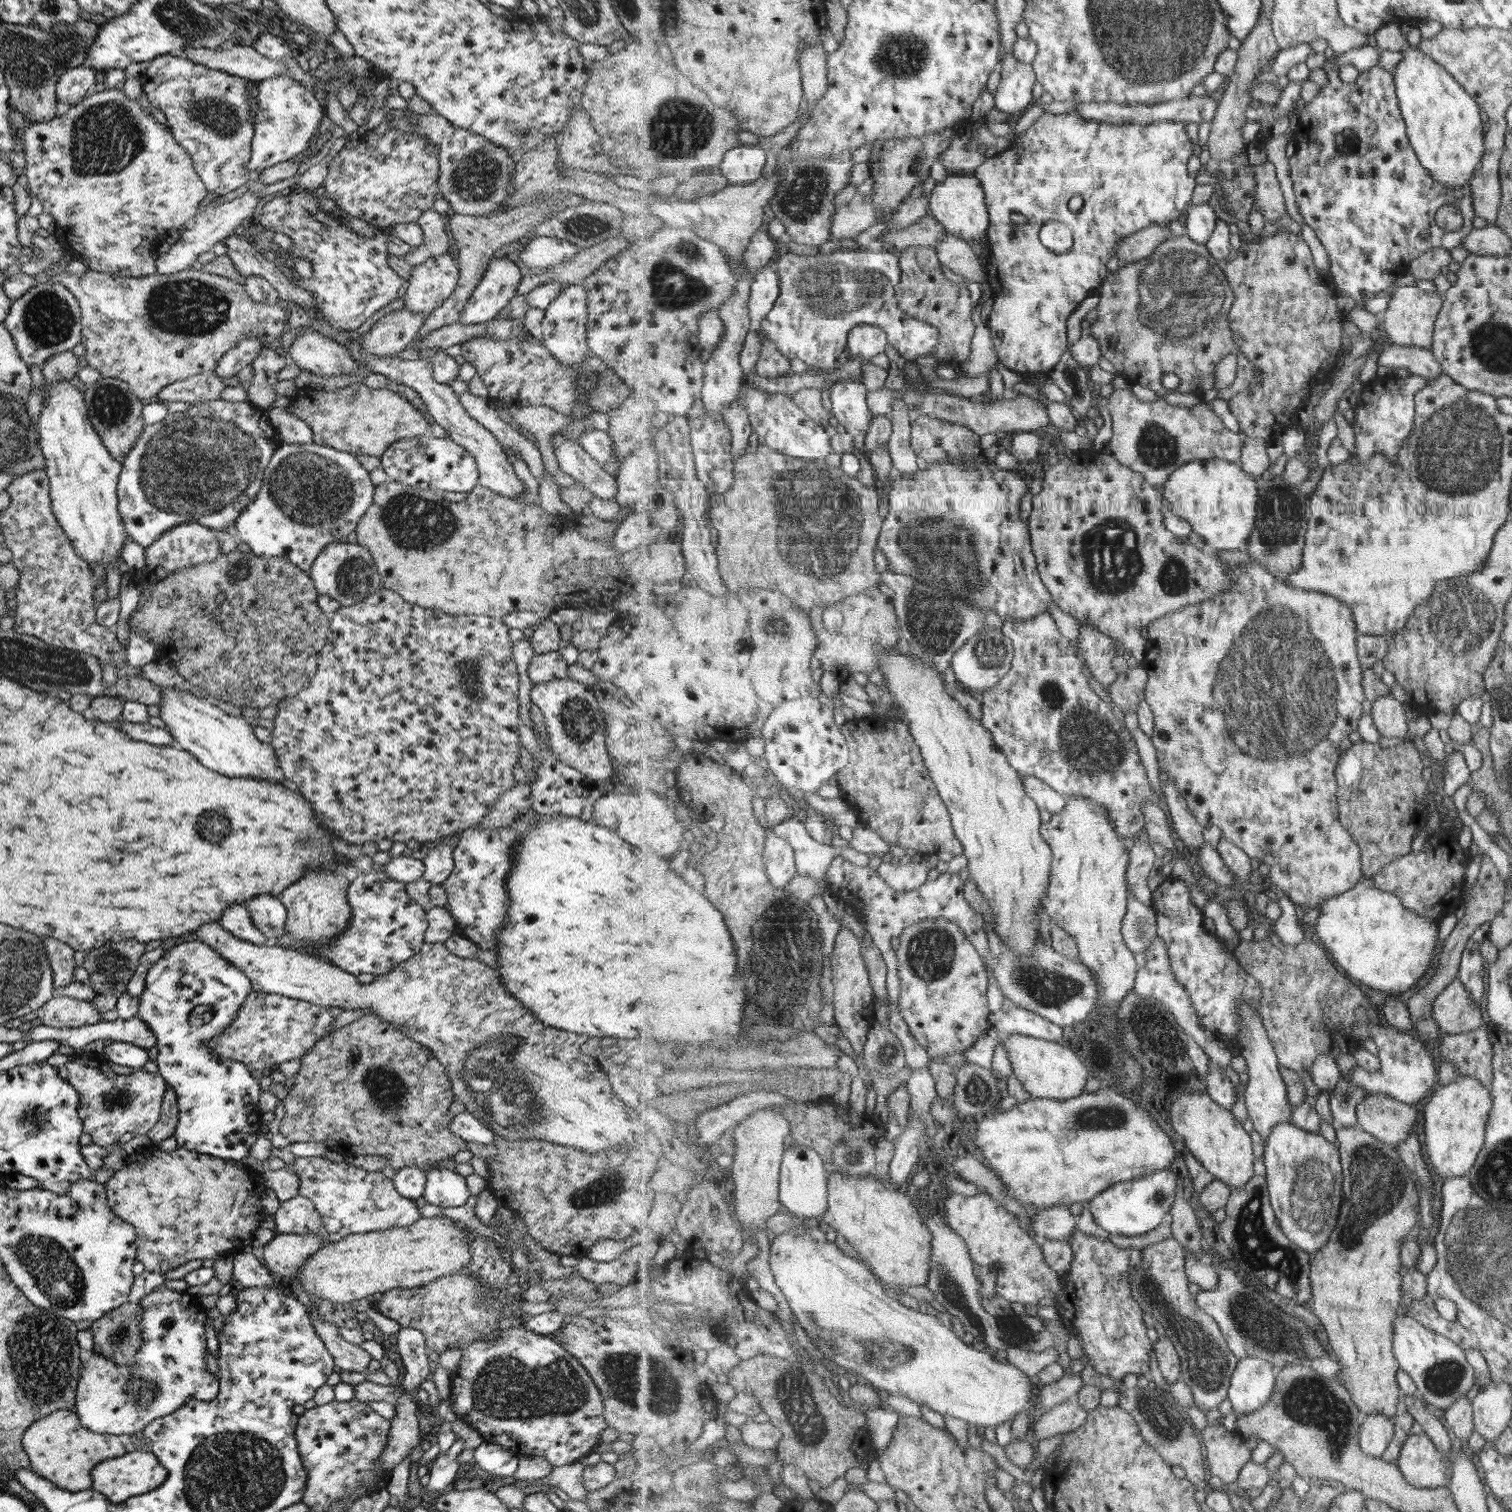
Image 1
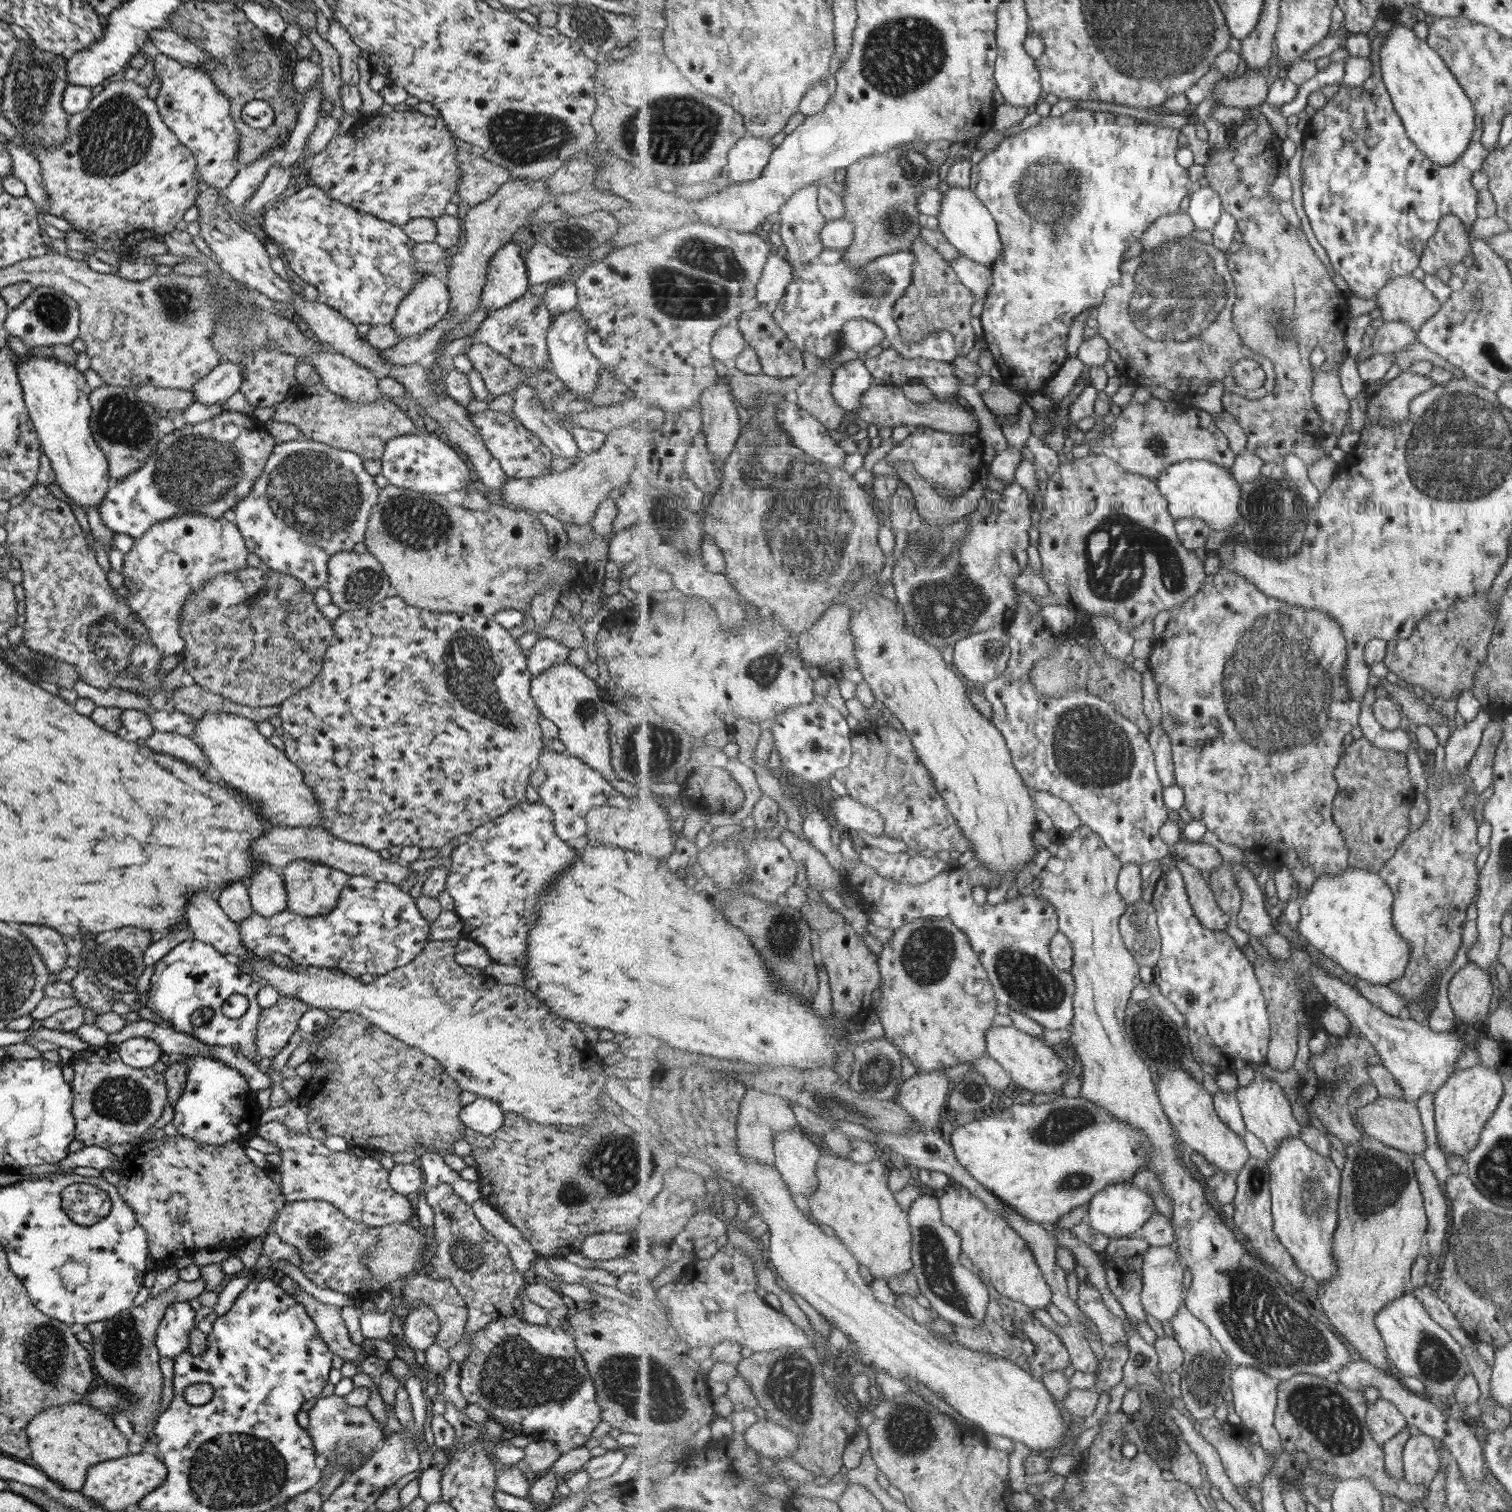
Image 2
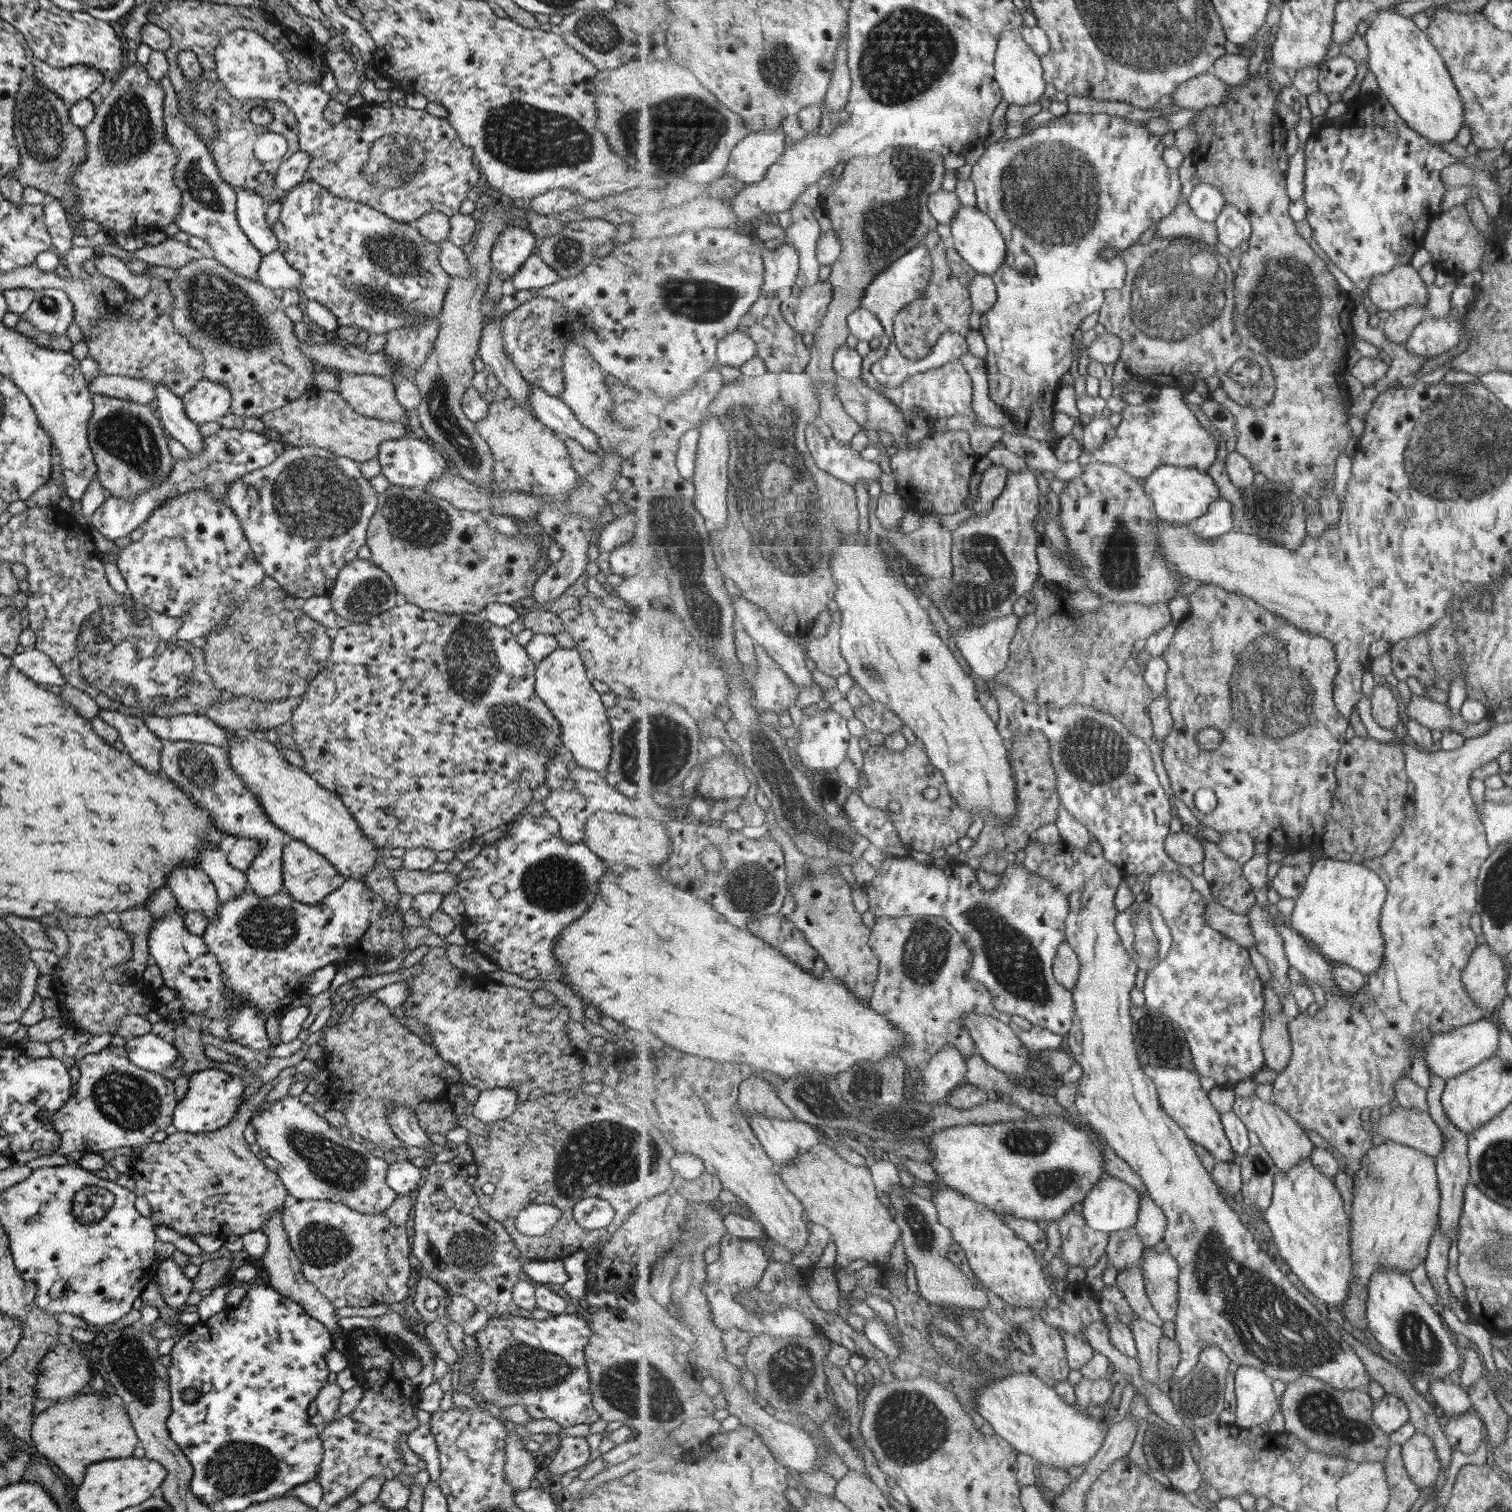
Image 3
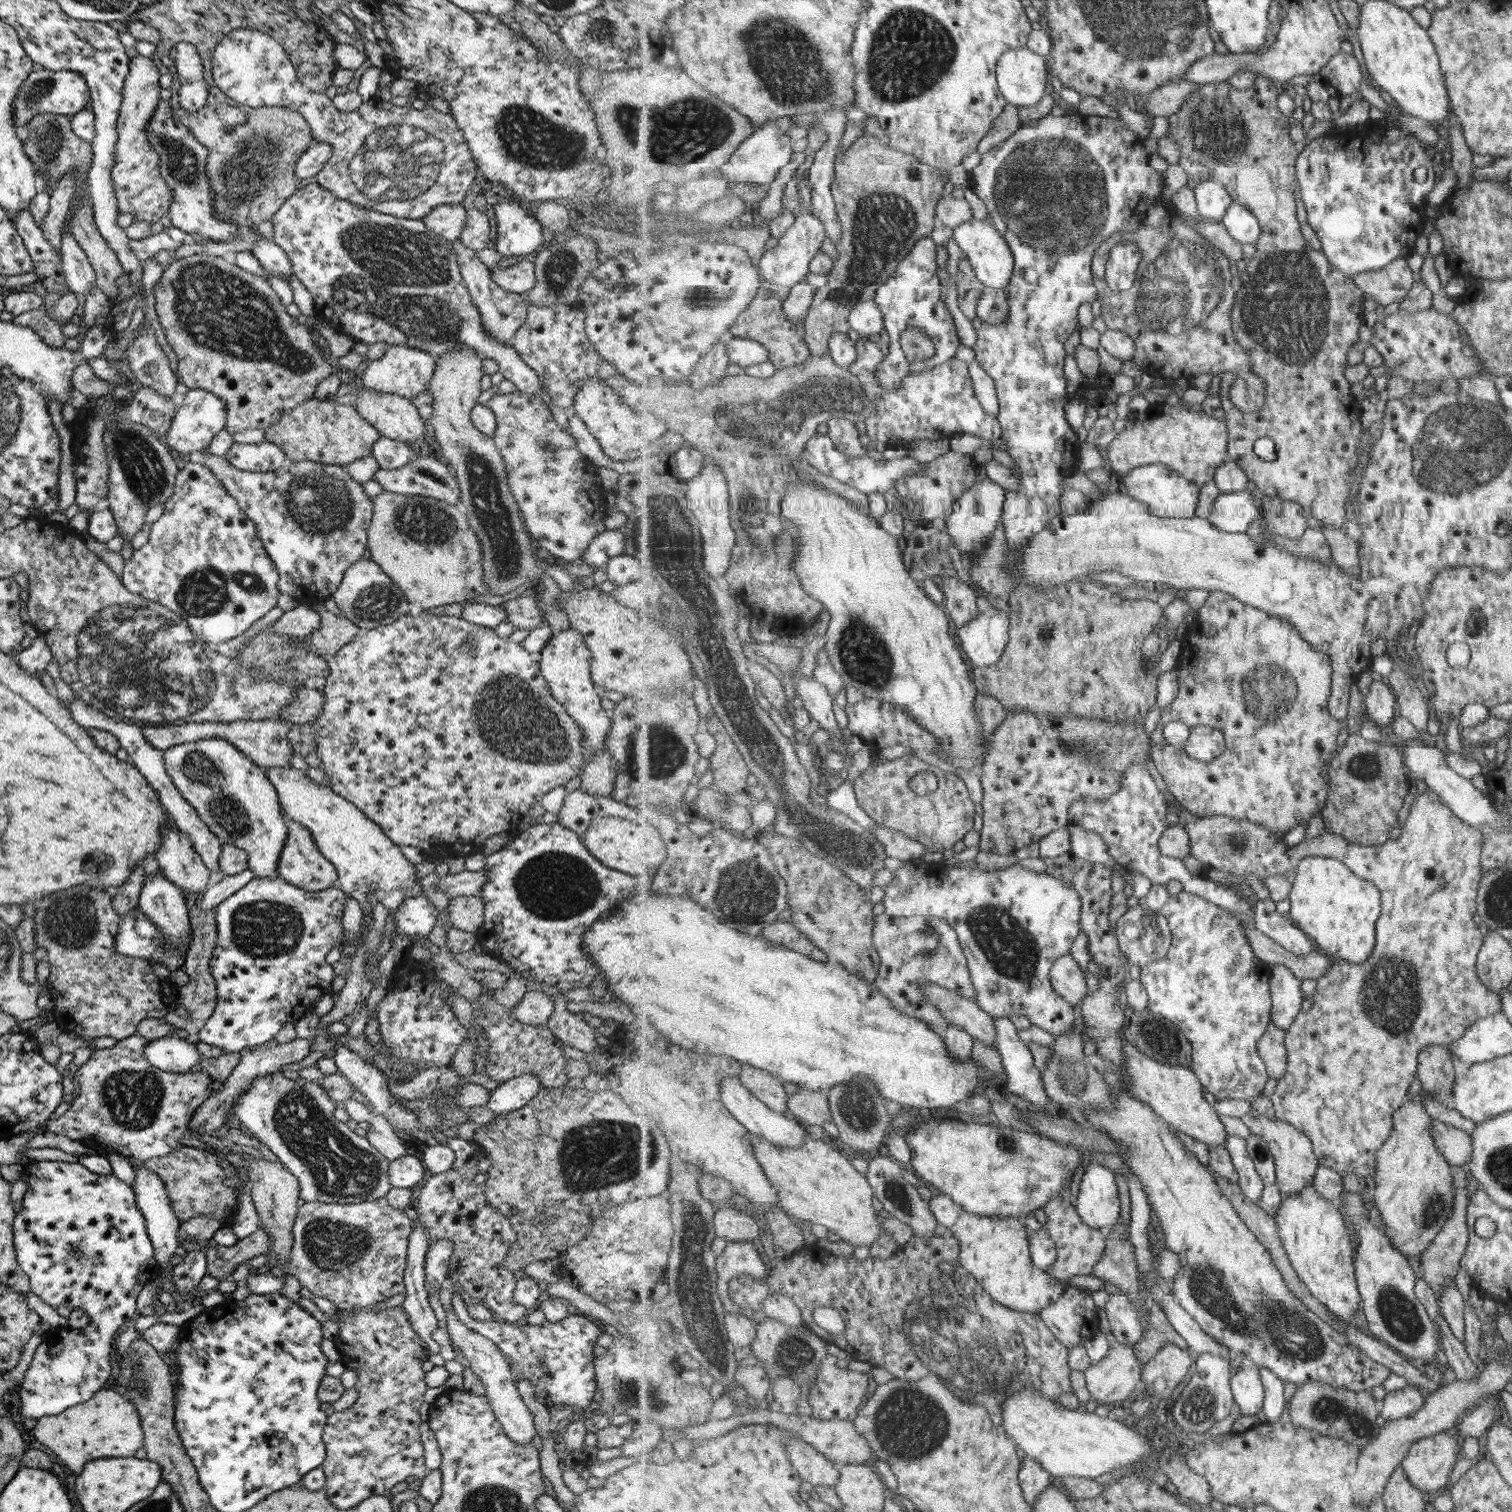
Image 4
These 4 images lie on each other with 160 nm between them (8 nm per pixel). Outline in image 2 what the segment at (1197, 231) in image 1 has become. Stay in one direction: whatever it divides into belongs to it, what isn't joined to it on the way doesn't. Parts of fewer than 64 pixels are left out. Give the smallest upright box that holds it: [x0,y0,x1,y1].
[1185,186,1224,232]

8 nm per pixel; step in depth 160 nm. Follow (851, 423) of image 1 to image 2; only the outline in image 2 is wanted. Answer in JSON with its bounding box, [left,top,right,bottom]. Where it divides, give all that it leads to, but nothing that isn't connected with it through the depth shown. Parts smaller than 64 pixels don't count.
[832,360,874,413]

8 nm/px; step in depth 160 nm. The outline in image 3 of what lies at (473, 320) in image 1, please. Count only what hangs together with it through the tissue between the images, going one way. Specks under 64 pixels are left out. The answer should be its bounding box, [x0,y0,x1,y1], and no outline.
[490,226,535,279]

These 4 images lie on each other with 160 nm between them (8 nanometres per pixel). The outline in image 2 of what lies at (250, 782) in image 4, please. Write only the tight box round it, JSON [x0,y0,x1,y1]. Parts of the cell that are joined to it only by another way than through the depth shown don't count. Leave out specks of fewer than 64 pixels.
[145,730,286,917]

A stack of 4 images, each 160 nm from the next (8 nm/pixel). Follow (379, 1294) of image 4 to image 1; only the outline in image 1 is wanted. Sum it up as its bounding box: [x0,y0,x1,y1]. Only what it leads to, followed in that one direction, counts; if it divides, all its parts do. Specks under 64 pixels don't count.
[272,1196,322,1234]

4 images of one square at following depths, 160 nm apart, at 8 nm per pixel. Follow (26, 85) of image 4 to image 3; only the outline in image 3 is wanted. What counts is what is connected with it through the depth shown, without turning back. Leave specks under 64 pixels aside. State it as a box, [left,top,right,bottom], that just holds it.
[32,54,104,105]

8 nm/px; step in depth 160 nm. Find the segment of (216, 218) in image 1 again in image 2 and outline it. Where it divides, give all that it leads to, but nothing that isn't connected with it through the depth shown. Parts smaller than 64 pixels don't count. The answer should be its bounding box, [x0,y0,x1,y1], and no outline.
[241,163,297,214]

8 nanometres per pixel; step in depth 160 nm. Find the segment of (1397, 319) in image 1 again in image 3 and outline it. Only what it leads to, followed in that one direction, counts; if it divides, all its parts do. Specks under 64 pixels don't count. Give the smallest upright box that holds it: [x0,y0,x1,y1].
[1367,265,1430,314]

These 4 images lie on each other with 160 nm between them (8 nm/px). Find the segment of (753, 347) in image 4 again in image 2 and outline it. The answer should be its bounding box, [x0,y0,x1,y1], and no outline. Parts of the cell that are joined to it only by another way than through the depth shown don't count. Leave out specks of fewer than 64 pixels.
[711,324,748,364]

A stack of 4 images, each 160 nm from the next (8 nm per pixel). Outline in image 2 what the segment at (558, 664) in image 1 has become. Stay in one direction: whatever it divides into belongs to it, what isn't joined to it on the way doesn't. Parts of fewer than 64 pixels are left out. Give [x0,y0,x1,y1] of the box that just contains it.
[526,637,569,676]

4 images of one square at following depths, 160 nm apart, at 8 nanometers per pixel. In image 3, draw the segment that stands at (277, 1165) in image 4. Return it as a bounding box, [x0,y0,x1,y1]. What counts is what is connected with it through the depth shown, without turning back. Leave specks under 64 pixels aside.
[259,1210,342,1332]

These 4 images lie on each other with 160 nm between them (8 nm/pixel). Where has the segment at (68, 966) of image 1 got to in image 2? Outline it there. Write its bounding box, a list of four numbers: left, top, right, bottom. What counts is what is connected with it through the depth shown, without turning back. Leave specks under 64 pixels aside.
[17,924,65,974]

